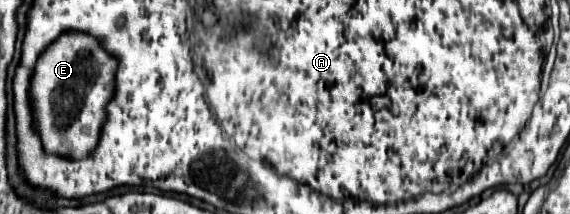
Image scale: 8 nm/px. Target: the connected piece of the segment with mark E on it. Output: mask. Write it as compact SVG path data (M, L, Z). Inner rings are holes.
M63 34L39 58L31 82L35 106L35 124L47 152L71 154L83 158L95 146L103 106L111 100L111 78L115 76L115 58L107 58L87 34Z

